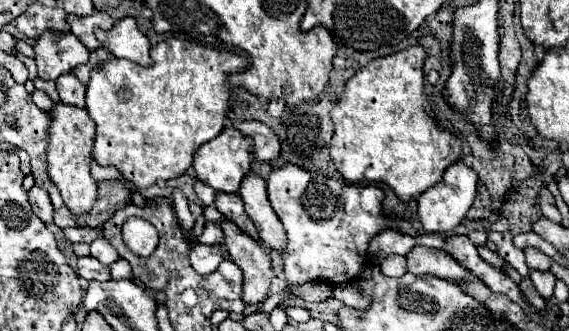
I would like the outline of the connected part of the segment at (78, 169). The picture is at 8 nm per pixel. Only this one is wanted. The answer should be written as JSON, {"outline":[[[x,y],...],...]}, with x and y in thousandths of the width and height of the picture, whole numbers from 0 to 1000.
{"outline":[[[100,308],[90,326],[90,381],[83,393],[83,514],[90,550],[104,568],[114,622],[128,647],[149,647],[163,628],[170,598],[170,550],[156,526],[160,447],[163,447],[167,375],[153,350],[149,326]]]}

